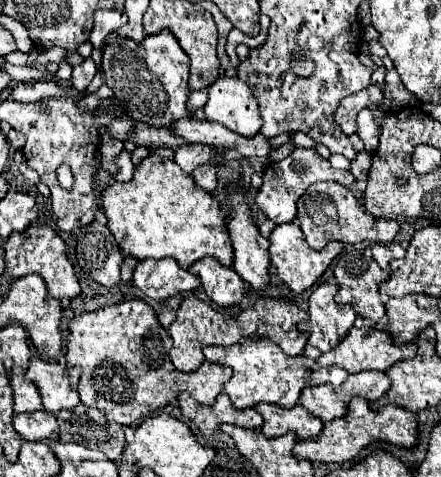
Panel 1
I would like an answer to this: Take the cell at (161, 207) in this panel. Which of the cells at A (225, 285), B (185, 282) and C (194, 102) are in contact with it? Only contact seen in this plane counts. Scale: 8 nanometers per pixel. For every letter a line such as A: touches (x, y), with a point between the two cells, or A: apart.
A: touches (210, 256)
B: touches (163, 258)
C: apart

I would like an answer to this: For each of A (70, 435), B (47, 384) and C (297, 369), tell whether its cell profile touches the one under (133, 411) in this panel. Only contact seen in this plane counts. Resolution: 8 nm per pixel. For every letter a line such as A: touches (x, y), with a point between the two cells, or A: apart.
A: touches (102, 410)
B: touches (78, 379)
C: touches (223, 365)

